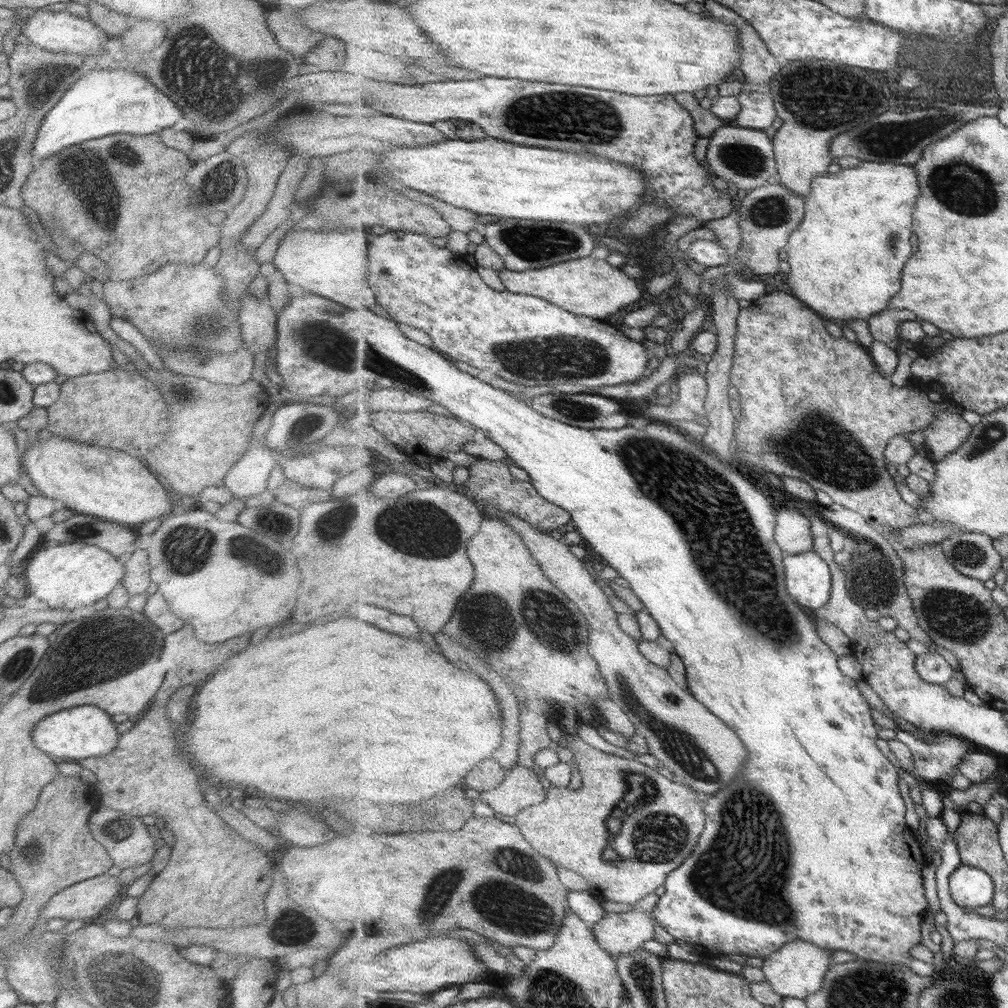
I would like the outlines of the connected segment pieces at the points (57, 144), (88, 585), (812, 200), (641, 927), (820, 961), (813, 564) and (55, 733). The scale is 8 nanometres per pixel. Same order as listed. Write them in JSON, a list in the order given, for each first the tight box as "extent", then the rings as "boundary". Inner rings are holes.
[{"extent":[32,69,182,163],"boundary":[[[124,69],[92,70],[68,87],[63,98],[42,120],[32,148],[33,158],[38,158],[34,163],[66,147],[108,134],[159,133],[182,117],[182,110],[144,75]]]},{"extent":[21,542,125,610],"boundary":[[[84,542],[46,544],[23,563],[25,571],[21,575],[27,594],[44,600],[50,608],[74,610],[90,602],[102,600],[116,586],[122,584],[125,566],[113,554],[100,550],[98,546]]]},{"extent":[788,161,923,324],"boundary":[[[864,161],[858,168],[842,168],[836,173],[827,173],[825,176],[818,176],[815,178],[814,187],[810,194],[807,205],[807,215],[800,227],[793,232],[791,237],[791,244],[788,246],[789,258],[788,262],[792,266],[788,284],[796,297],[803,300],[812,310],[820,313],[824,318],[830,318],[832,321],[840,322],[842,324],[848,323],[850,320],[870,320],[872,316],[884,312],[888,309],[892,300],[902,292],[904,288],[903,276],[906,262],[914,258],[914,238],[916,218],[916,209],[918,208],[918,200],[922,194],[923,188],[920,184],[920,176],[915,166],[906,166],[901,162],[892,162],[892,164],[884,164],[884,162],[868,162]]]},{"extent":[593,893,661,958],"boundary":[[[654,893],[644,898],[644,900],[640,900],[638,904],[634,904],[634,910],[631,912],[606,913],[606,917],[593,927],[599,944],[616,958],[643,949],[646,942],[655,940],[656,938],[656,924],[654,924],[654,920],[650,918],[650,912],[653,911],[654,913],[658,904],[660,904],[660,899],[661,896]]]},{"extent":[762,941,834,999],"boundary":[[[797,941],[766,958],[762,967],[767,982],[774,986],[776,992],[785,996],[786,999],[806,999],[808,996],[816,995],[823,990],[825,979],[834,962],[832,961],[832,953],[816,944]]]},{"extent":[785,550,832,610],"boundary":[[[815,550],[785,558],[788,590],[802,606],[812,610],[824,608],[832,600],[831,565]]]},{"extent":[32,706,121,762],"boundary":[[[76,706],[56,712],[36,722],[32,730],[32,741],[40,751],[56,761],[82,762],[84,759],[107,755],[116,749],[121,736],[112,722],[112,716],[96,706]]]}]

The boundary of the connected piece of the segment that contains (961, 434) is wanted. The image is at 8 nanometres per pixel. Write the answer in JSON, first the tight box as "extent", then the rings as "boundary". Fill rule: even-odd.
{"extent":[924,412,975,463],"boundary":[[[940,412],[932,427],[924,431],[924,444],[931,452],[931,460],[937,463],[963,447],[974,432],[975,427],[966,422],[963,415]]]}

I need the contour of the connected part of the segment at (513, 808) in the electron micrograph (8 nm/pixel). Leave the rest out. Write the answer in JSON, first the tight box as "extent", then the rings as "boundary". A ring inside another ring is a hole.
{"extent":[480,764,548,818],"boundary":[[[518,764],[503,785],[481,793],[480,797],[497,812],[518,818],[524,809],[544,803],[548,792],[532,767]]]}

